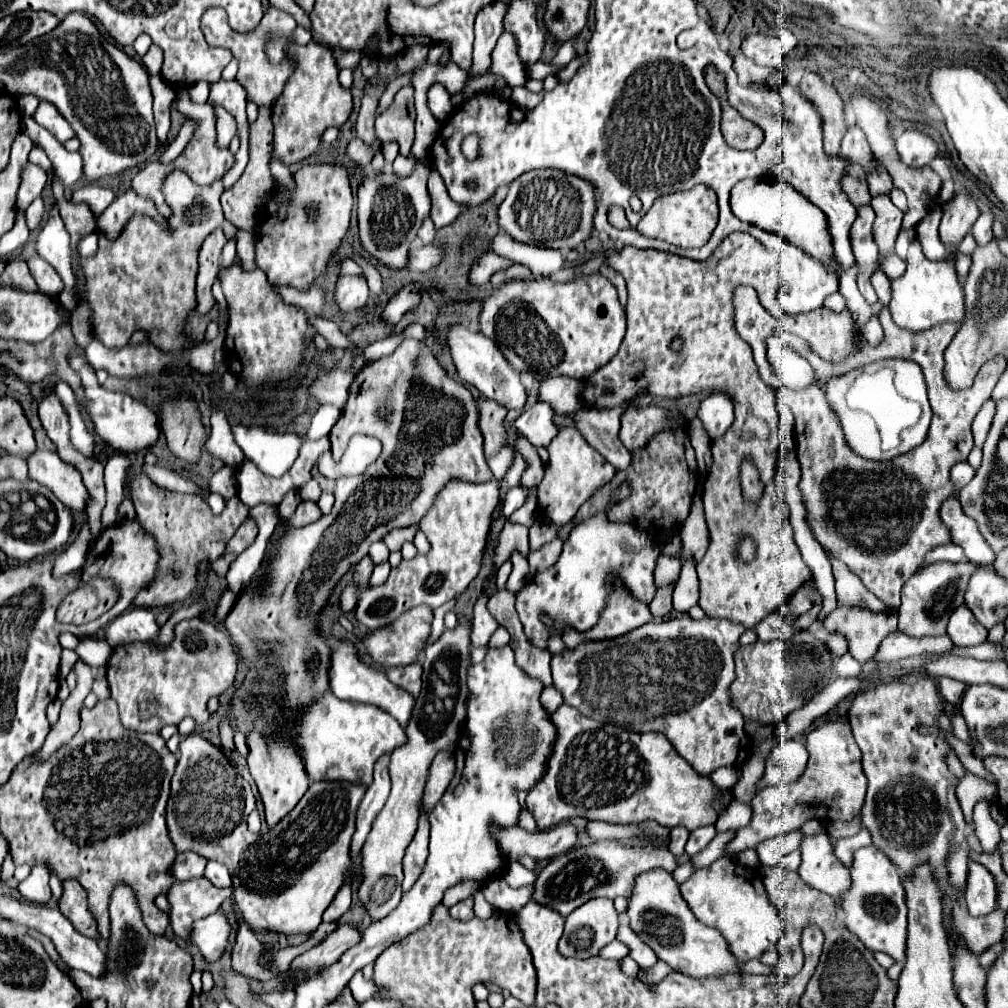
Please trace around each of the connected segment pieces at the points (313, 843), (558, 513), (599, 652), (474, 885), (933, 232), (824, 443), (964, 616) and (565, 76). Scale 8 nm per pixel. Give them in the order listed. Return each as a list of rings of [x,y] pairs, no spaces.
[[[192,733],[180,743],[180,759],[172,777],[172,793],[168,799],[168,831],[178,853],[200,851],[206,859],[216,859],[228,865],[234,885],[234,903],[240,913],[244,913],[244,921],[248,921],[252,931],[272,931],[286,937],[308,935],[316,931],[328,901],[334,899],[352,869],[348,849],[354,835],[356,809],[364,791],[364,785],[360,787],[352,783],[340,783],[340,787],[338,781],[312,783],[298,805],[276,825],[276,845],[262,845],[258,837],[246,829],[246,815],[254,809],[250,785],[232,767],[220,747],[198,737],[198,733]]]
[[[566,427],[562,429],[554,441],[548,445],[548,453],[550,459],[546,463],[546,475],[542,479],[542,483],[538,485],[538,513],[544,517],[554,521],[556,525],[566,525],[578,511],[578,507],[602,485],[606,485],[616,469],[600,455],[596,453],[586,439],[576,433],[576,429]]]
[[[682,615],[666,621],[650,621],[620,637],[584,641],[576,649],[552,655],[552,683],[562,693],[564,703],[576,707],[586,717],[636,733],[664,733],[696,773],[710,775],[718,767],[738,767],[750,757],[750,737],[744,731],[744,719],[728,697],[728,687],[734,681],[734,651],[740,647],[738,639],[744,631],[746,627],[740,623],[710,617],[694,621],[690,615]]]
[[[478,881],[456,883],[456,885],[452,885],[452,889],[448,889],[448,893],[444,893],[444,905],[452,907],[456,901],[462,901],[462,899],[474,895],[476,889],[480,889],[480,887],[482,887],[482,883],[478,883]]]
[[[934,205],[928,213],[928,217],[924,221],[920,221],[920,225],[916,225],[916,231],[918,231],[918,239],[920,239],[920,245],[922,245],[922,251],[928,259],[932,261],[938,261],[938,259],[944,259],[946,255],[954,253],[956,249],[954,247],[944,247],[940,243],[940,237],[938,237],[938,227],[940,219],[942,217],[942,210],[939,205]]]
[[[736,285],[734,327],[738,335],[750,345],[760,377],[772,389],[784,389],[784,403],[792,409],[796,417],[794,437],[802,473],[798,487],[802,493],[802,503],[808,511],[806,521],[816,541],[822,545],[826,553],[832,553],[836,559],[844,561],[848,569],[854,575],[858,575],[866,589],[870,589],[878,599],[882,599],[890,607],[898,607],[904,581],[908,581],[908,577],[916,573],[918,565],[924,561],[924,555],[936,545],[944,545],[950,541],[950,533],[938,515],[942,501],[956,491],[956,487],[950,481],[950,467],[958,461],[966,461],[970,449],[974,447],[970,425],[980,407],[990,399],[996,381],[1006,369],[1006,359],[990,359],[978,373],[974,385],[970,389],[956,393],[944,383],[944,349],[952,341],[954,333],[960,329],[960,323],[938,325],[924,333],[906,333],[904,329],[898,329],[894,325],[888,307],[882,307],[878,313],[884,329],[882,343],[870,347],[868,341],[864,341],[864,337],[860,335],[860,349],[856,349],[856,353],[852,353],[848,361],[824,361],[800,339],[800,349],[796,351],[810,361],[820,381],[838,377],[850,369],[872,363],[876,359],[890,357],[910,359],[922,367],[928,385],[930,405],[934,411],[932,425],[928,437],[924,439],[924,445],[892,461],[868,461],[858,457],[844,443],[842,429],[836,423],[836,415],[830,409],[820,387],[814,385],[812,389],[790,391],[774,375],[774,369],[764,353],[762,339],[766,335],[760,333],[760,326],[767,325],[767,315],[770,314],[765,309],[760,309],[758,295],[752,287]]]
[[[966,605],[954,609],[948,623],[948,637],[952,639],[952,643],[956,643],[958,647],[980,645],[986,641],[986,635],[988,631],[976,621],[974,613]]]
[[[586,53],[575,57],[562,70],[556,73],[557,74],[556,76],[558,77],[559,82],[563,84],[568,83],[573,78],[573,76],[576,74],[578,67],[580,67],[580,65],[582,65],[584,61],[586,61]]]

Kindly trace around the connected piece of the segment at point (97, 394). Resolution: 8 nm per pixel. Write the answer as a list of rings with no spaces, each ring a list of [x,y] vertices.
[[[74,349],[68,355],[68,361],[70,361],[72,369],[76,369],[80,373],[80,379],[82,379],[82,385],[84,385],[84,391],[86,391],[86,399],[88,399],[86,409],[88,409],[88,415],[90,415],[90,419],[94,423],[94,429],[110,447],[120,449],[124,453],[138,453],[142,449],[152,447],[158,441],[158,437],[162,433],[160,419],[144,401],[134,399],[128,393],[108,391],[108,389],[100,387],[92,367],[86,363],[84,353],[80,349]]]

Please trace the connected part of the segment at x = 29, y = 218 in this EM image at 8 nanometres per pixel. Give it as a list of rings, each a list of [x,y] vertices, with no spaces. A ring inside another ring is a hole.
[[[41,197],[36,198],[25,211],[26,222],[30,230],[38,228],[44,214],[44,203]]]

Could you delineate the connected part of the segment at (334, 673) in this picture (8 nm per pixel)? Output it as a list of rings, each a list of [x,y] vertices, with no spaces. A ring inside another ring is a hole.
[[[340,643],[340,647],[332,651],[330,687],[332,687],[332,693],[338,699],[358,701],[358,703],[370,703],[370,705],[376,705],[376,707],[388,711],[402,727],[406,727],[408,721],[410,721],[410,717],[412,717],[414,697],[408,691],[404,691],[404,689],[396,687],[394,683],[390,683],[388,677],[382,671],[374,671],[366,663],[362,663],[358,659],[358,655],[356,655],[356,649],[350,643]]]

